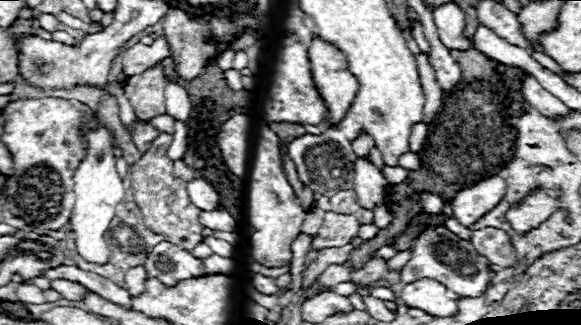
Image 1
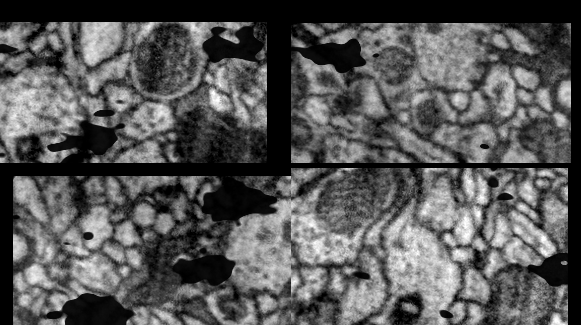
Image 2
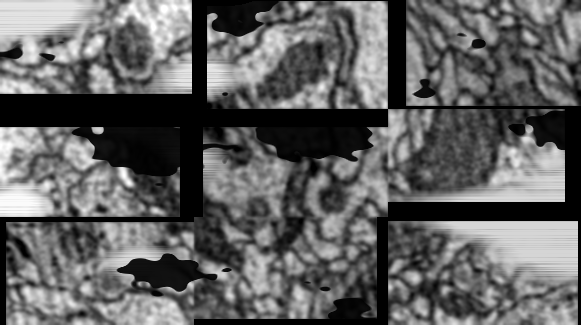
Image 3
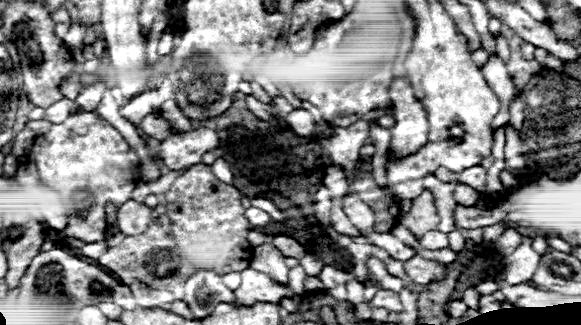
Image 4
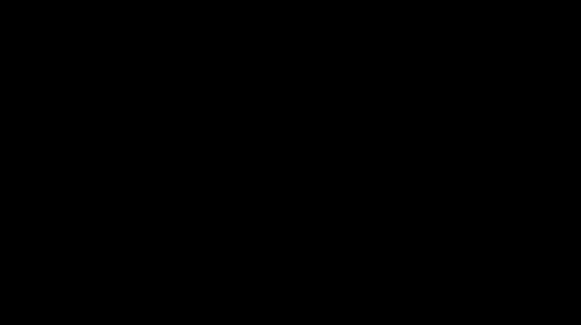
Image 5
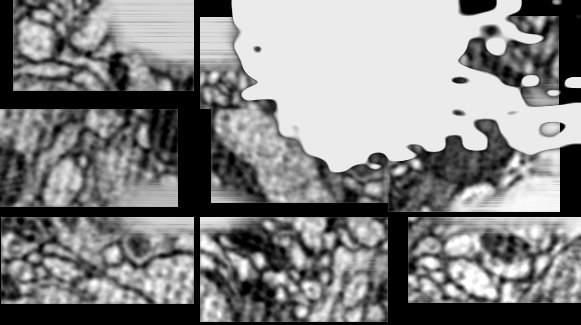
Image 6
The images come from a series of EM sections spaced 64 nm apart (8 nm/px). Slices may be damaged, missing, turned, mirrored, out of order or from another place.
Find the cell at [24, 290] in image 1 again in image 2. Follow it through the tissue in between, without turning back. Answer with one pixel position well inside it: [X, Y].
[316, 108]

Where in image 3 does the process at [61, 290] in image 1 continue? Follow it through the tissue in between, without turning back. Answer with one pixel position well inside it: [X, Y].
[51, 302]

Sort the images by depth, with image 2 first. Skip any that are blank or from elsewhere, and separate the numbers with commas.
2, 4, 3, 6, 1

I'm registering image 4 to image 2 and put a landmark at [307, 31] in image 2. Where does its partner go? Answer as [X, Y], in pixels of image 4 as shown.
[69, 246]

